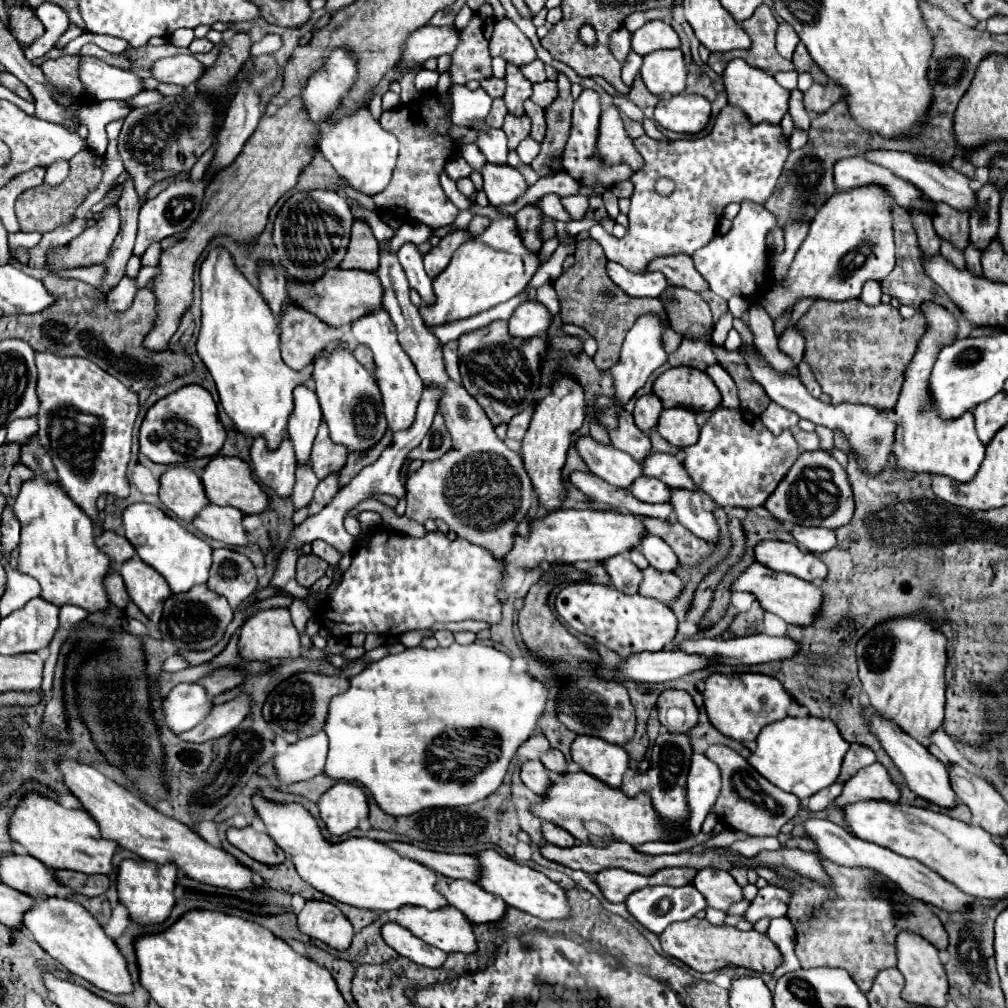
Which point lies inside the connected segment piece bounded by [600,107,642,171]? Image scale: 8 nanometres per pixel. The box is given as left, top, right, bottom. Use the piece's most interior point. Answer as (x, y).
(614, 142)

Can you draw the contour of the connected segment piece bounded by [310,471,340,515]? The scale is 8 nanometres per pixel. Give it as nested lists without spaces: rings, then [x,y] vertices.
[[[336,471],[336,473],[330,473],[328,477],[324,477],[320,481],[320,485],[318,485],[316,493],[314,493],[314,499],[310,501],[310,515],[316,515],[318,511],[322,511],[336,497],[336,493],[340,489],[338,479],[340,479],[340,473]]]

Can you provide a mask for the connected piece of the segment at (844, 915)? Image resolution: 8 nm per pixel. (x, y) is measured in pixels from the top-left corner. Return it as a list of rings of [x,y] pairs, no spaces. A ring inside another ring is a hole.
[[[824,859],[824,867],[834,881],[834,889],[802,879],[786,867],[774,867],[778,875],[792,877],[794,883],[772,881],[792,891],[788,919],[796,929],[796,957],[804,969],[810,967],[842,967],[854,977],[856,985],[866,993],[876,973],[896,965],[896,937],[902,931],[918,933],[936,949],[948,949],[948,933],[940,919],[930,911],[928,903],[908,897],[900,887],[884,881],[870,869],[848,869],[832,865]]]

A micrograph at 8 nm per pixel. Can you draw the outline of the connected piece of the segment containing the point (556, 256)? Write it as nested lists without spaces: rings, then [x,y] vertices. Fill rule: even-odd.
[[[576,237],[568,244],[559,244],[550,259],[546,261],[530,280],[524,292],[528,292],[531,288],[537,289],[543,284],[556,280],[562,273],[562,265],[568,255],[572,255],[575,251]]]

